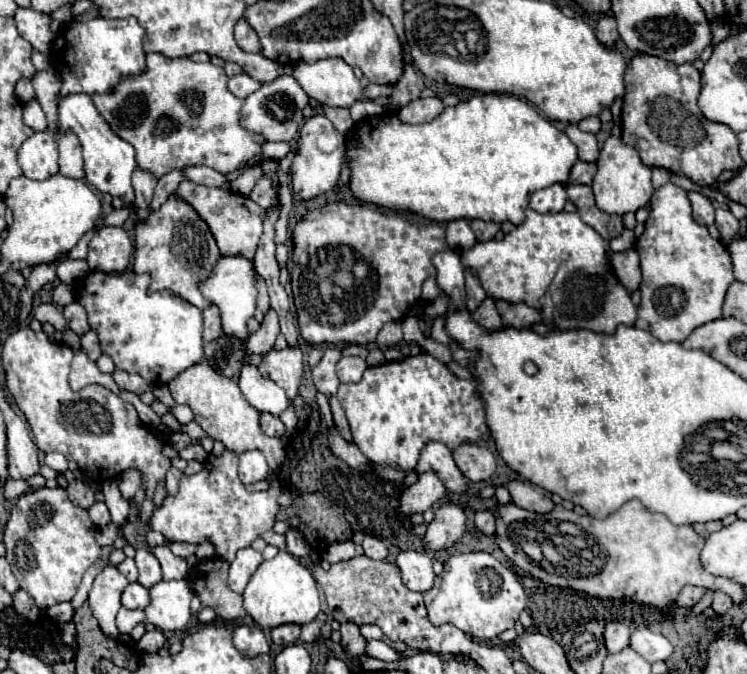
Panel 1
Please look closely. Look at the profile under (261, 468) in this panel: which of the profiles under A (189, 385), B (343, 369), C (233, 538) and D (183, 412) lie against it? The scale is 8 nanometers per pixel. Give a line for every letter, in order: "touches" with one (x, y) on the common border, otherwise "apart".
A: touches (263, 455)
B: apart
C: touches (238, 473)
D: apart

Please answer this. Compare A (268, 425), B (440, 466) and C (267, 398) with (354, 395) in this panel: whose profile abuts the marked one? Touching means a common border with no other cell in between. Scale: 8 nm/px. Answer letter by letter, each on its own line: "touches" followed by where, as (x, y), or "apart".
A: apart
B: touches (423, 446)
C: apart

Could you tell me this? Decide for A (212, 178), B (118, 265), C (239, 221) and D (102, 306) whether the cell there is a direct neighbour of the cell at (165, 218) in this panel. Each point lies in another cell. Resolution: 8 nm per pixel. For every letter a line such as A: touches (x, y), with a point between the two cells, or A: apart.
A: apart
B: touches (133, 250)
C: touches (201, 219)
D: touches (165, 289)

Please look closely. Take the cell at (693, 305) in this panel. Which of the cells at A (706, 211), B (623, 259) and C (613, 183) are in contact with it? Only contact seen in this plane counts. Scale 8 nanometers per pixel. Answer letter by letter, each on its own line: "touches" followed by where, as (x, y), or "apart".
A: touches (692, 212)
B: touches (639, 267)
C: touches (650, 199)

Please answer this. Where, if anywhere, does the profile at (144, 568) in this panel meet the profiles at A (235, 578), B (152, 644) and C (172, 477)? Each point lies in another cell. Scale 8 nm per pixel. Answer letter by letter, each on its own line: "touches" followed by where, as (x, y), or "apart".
A: apart
B: apart
C: apart

